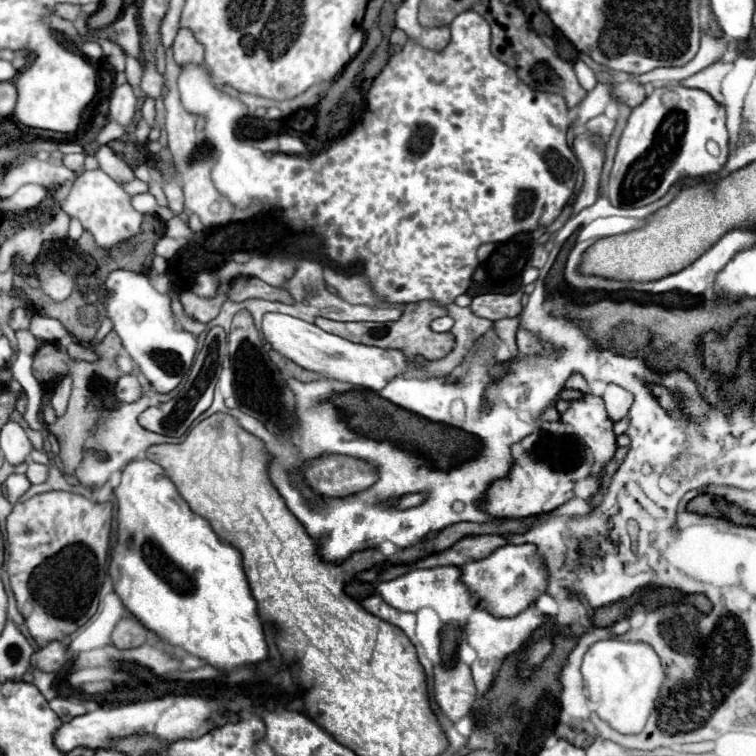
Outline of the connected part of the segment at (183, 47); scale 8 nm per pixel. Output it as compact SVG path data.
M179 29L175 43L173 43L173 57L177 61L177 65L187 65L189 61L197 61L203 63L203 45L195 39L195 35L191 33L191 29Z

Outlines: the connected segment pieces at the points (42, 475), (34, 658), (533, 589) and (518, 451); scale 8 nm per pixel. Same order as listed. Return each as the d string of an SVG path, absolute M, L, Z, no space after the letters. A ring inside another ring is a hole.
M29 463L29 469L27 469L27 479L31 483L43 483L47 479L47 473L49 473L49 467L47 465L41 465L41 463Z
M51 641L45 647L39 647L31 655L31 669L41 669L41 671L53 671L53 673L57 673L65 665L65 661L67 661L65 653L67 653L65 643Z
M531 543L525 545L503 545L493 551L483 561L473 561L463 567L463 581L469 591L483 601L485 609L497 617L513 617L521 613L529 603L533 603L547 589L547 569L537 557L537 547ZM479 569L485 571L485 577L479 577Z
M587 393L583 401L573 401L557 423L543 423L539 433L513 445L511 473L489 487L481 507L497 519L527 519L551 513L573 497L589 499L599 489L597 475L615 451L613 423L607 417L603 399Z

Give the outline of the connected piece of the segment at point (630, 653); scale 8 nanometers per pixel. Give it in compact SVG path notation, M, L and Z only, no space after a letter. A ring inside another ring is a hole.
M603 639L589 647L581 673L589 691L591 709L619 733L641 733L665 679L659 655L651 645L621 639Z

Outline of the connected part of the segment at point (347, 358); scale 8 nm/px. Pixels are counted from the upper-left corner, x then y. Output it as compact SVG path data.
M265 313L261 331L267 343L271 343L271 347L277 353L295 361L303 369L315 371L327 379L351 383L355 387L367 387L371 391L383 389L395 375L401 375L413 367L409 361L405 361L405 355L397 349L381 349L373 345L353 343L339 335L323 331L315 323L309 323L285 313Z

